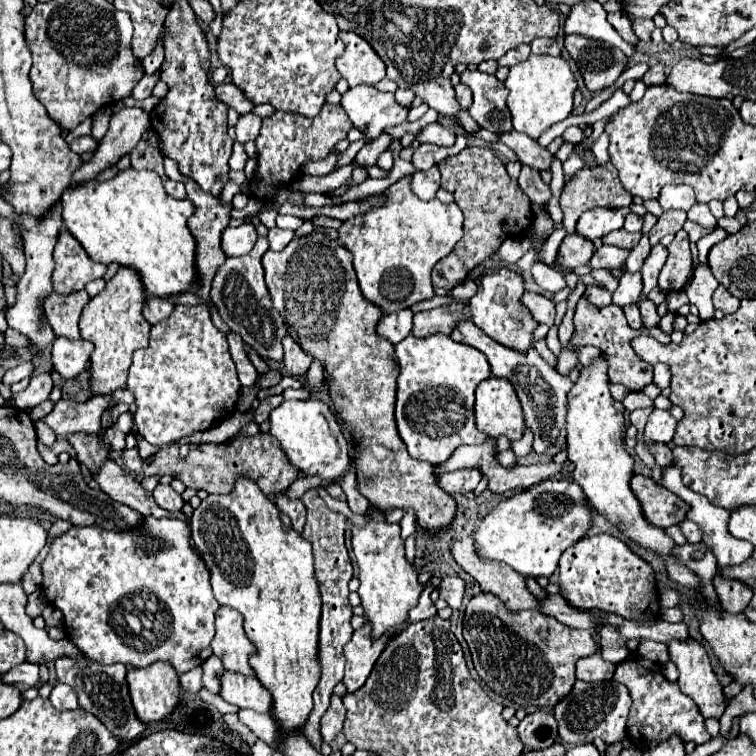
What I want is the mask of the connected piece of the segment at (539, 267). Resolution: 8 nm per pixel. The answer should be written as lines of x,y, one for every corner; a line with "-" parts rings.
536,263
532,267
532,277
534,281
544,289
544,291
550,291
550,293
558,293
560,289
566,287
566,279
562,273
554,271
552,267
544,265
544,263

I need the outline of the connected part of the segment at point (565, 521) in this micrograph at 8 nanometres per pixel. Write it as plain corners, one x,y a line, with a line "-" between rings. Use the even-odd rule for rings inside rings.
546,479
498,503
478,525
476,549
480,555
504,561
522,575
550,577
560,555
592,527
592,511
582,487
572,479

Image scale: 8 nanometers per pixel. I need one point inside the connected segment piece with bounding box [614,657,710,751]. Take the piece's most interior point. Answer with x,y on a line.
660,710

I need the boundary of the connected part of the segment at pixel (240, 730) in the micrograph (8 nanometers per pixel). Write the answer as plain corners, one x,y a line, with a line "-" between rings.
228,713
228,715
224,715
222,719
224,719
224,723
228,725
228,729
236,731
248,745
252,745
252,743
256,741
256,735
252,735
252,731
248,731
248,727
238,719
236,713

